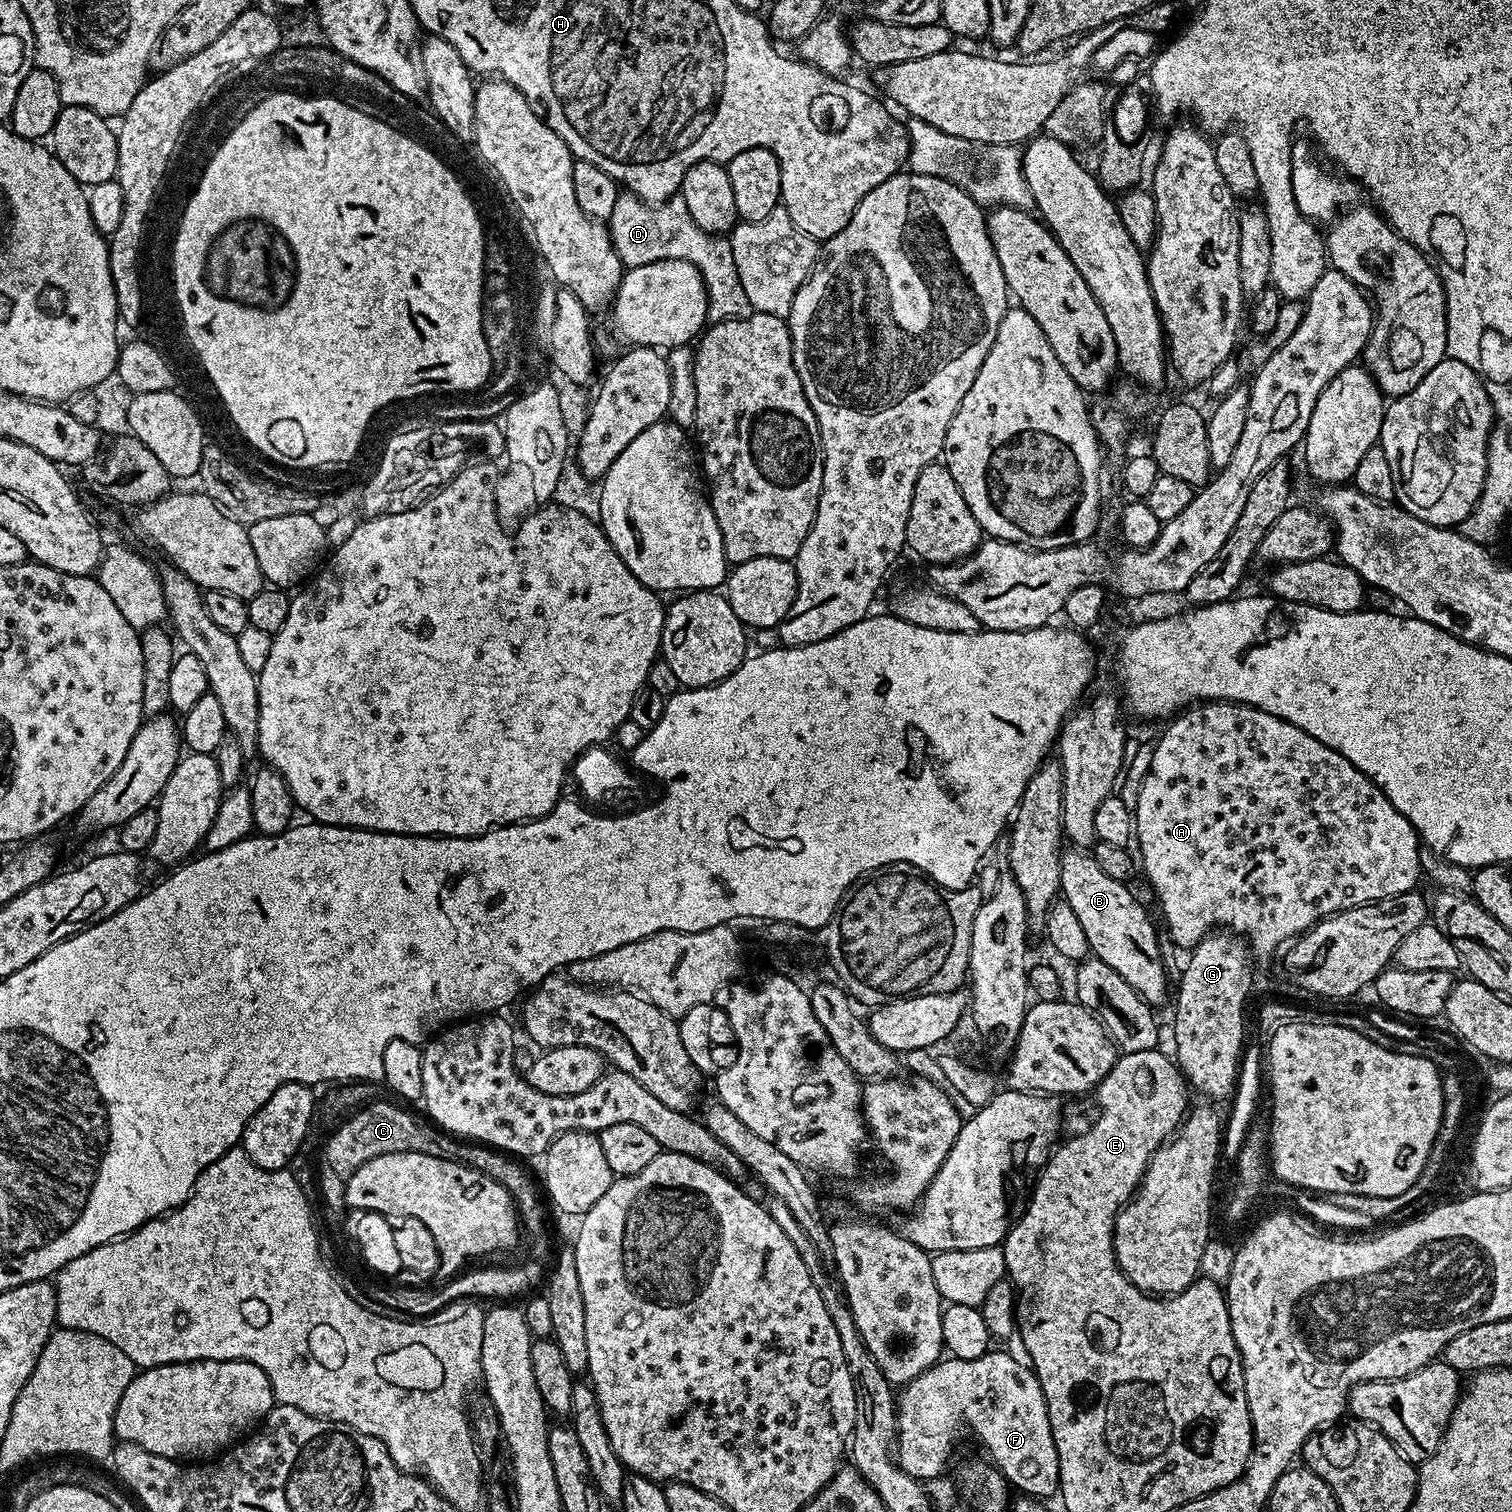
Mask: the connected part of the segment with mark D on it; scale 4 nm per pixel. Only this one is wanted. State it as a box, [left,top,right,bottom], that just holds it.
[606,191,752,321]

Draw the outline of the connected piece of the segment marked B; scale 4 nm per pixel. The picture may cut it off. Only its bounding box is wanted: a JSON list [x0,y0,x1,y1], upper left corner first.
[1060,850,1170,1006]

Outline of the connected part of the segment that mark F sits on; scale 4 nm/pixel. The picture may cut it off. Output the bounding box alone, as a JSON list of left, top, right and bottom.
[894,1350,1060,1498]

